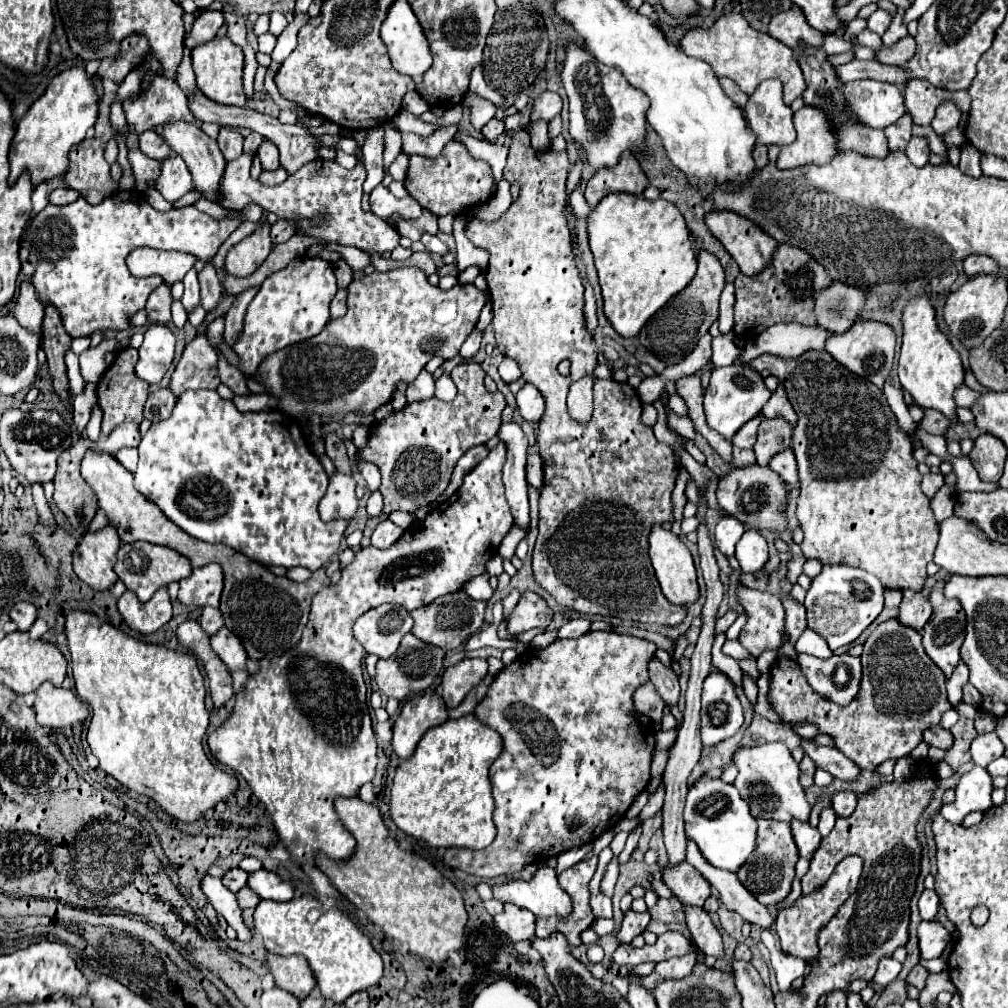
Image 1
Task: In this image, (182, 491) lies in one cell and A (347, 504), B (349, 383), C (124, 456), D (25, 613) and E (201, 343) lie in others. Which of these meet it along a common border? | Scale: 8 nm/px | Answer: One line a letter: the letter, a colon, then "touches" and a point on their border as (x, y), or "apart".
A: touches (318, 504)
B: touches (288, 415)
C: touches (138, 460)
D: apart
E: touches (197, 389)

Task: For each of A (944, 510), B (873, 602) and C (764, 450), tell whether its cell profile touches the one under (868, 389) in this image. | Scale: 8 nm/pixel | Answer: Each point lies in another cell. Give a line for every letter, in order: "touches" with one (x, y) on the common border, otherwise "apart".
A: touches (932, 511)
B: touches (860, 569)
C: touches (791, 436)

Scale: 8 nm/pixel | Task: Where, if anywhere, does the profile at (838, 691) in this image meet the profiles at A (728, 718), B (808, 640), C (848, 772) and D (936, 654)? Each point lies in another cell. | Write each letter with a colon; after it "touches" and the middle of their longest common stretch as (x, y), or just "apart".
A: apart
B: touches (814, 656)
C: apart
D: apart

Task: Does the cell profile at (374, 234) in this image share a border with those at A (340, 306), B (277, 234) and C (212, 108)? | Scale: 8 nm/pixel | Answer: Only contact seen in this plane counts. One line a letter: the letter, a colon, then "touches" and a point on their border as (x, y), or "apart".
A: apart
B: touches (290, 220)
C: touches (303, 165)

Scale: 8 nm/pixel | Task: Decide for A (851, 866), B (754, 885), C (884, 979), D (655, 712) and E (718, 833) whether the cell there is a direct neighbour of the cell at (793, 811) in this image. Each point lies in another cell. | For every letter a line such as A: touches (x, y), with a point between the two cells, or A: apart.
A: apart
B: touches (773, 819)
C: apart
D: apart
E: touches (744, 801)

